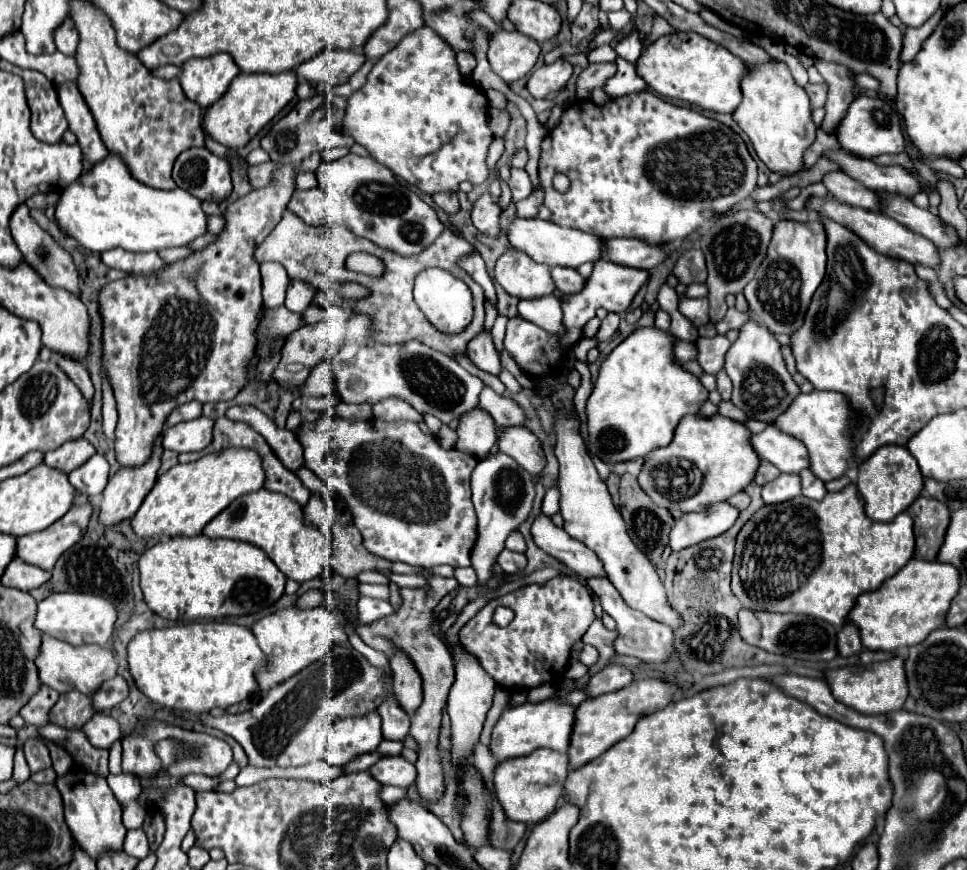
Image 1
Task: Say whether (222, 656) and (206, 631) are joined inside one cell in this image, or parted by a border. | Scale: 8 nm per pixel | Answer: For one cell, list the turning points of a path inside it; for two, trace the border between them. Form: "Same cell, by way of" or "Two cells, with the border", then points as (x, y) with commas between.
Same cell, by way of (225, 650)

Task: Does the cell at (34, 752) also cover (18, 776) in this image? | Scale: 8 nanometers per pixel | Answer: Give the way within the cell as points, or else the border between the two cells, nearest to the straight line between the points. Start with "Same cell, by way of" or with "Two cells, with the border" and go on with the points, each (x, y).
Two cells, with the border (22, 750), (24, 752), (28, 767), (30, 768), (30, 771), (32, 773)

